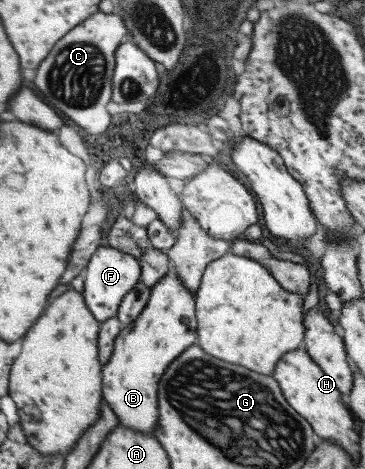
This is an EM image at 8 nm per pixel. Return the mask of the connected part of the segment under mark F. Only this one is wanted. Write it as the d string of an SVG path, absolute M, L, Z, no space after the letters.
M98 246L87 260L83 273L84 282L81 294L84 298L84 304L86 304L86 308L94 320L101 323L112 318L112 316L116 316L122 296L128 290L132 290L140 278L140 267L138 260L132 258L130 254L124 254L124 252L110 248L110 246Z

